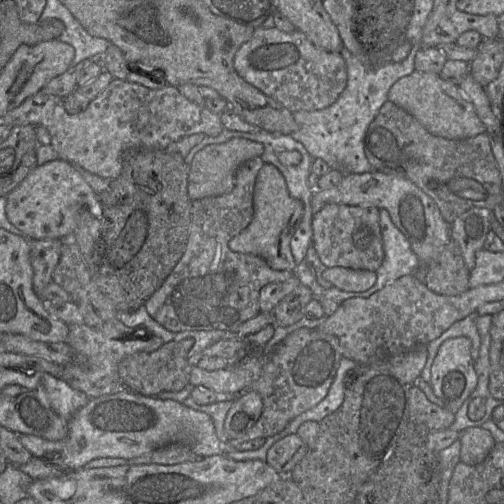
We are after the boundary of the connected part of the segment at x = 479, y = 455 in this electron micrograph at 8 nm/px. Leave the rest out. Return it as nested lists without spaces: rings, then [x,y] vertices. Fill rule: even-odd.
[[[481,426],[468,427],[460,433],[460,461],[475,465],[482,462],[496,444],[490,431]]]

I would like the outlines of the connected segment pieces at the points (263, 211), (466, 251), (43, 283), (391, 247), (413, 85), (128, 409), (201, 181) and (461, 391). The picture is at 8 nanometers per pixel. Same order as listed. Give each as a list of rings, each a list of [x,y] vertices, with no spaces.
[[[264,163],[257,174],[253,208],[252,221],[230,240],[229,248],[237,253],[259,256],[274,270],[294,272],[297,265],[291,252],[290,241],[296,224],[303,215],[304,206],[300,200],[291,197],[285,178],[272,164]]]
[[[471,208],[451,223],[451,240],[460,248],[469,271],[475,267],[476,254],[483,249],[490,230],[491,210],[486,208]]]
[[[44,238],[30,241],[30,260],[33,269],[33,288],[40,296],[52,281],[52,274],[59,262],[63,239]]]
[[[379,209],[379,219],[384,259],[376,271],[376,283],[364,292],[346,292],[333,286],[324,289],[324,298],[331,299],[337,304],[355,297],[367,298],[394,280],[413,274],[419,268],[419,259],[413,252],[410,242],[394,225],[386,209]]]
[[[414,71],[397,80],[389,90],[388,100],[415,117],[432,135],[459,140],[486,132],[473,104],[458,85],[447,82],[437,74]]]
[[[130,390],[91,398],[70,419],[69,435],[79,444],[85,443],[85,449],[91,449],[93,460],[105,457],[132,459],[173,443],[189,445],[200,457],[236,451],[228,442],[218,439],[208,414],[175,400],[162,400]]]
[[[233,138],[227,142],[209,145],[195,154],[189,164],[188,195],[192,201],[229,193],[235,185],[235,173],[246,161],[260,157],[264,152],[261,143],[245,138]]]
[[[460,336],[445,340],[439,347],[431,367],[430,384],[435,394],[443,401],[443,406],[454,414],[477,386],[475,361],[471,356],[471,340]]]

